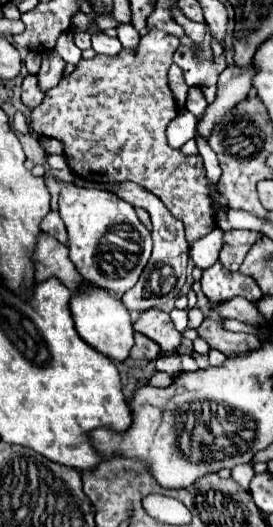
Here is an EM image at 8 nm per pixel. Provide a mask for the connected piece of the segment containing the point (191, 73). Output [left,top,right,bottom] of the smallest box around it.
[174,46,228,104]

